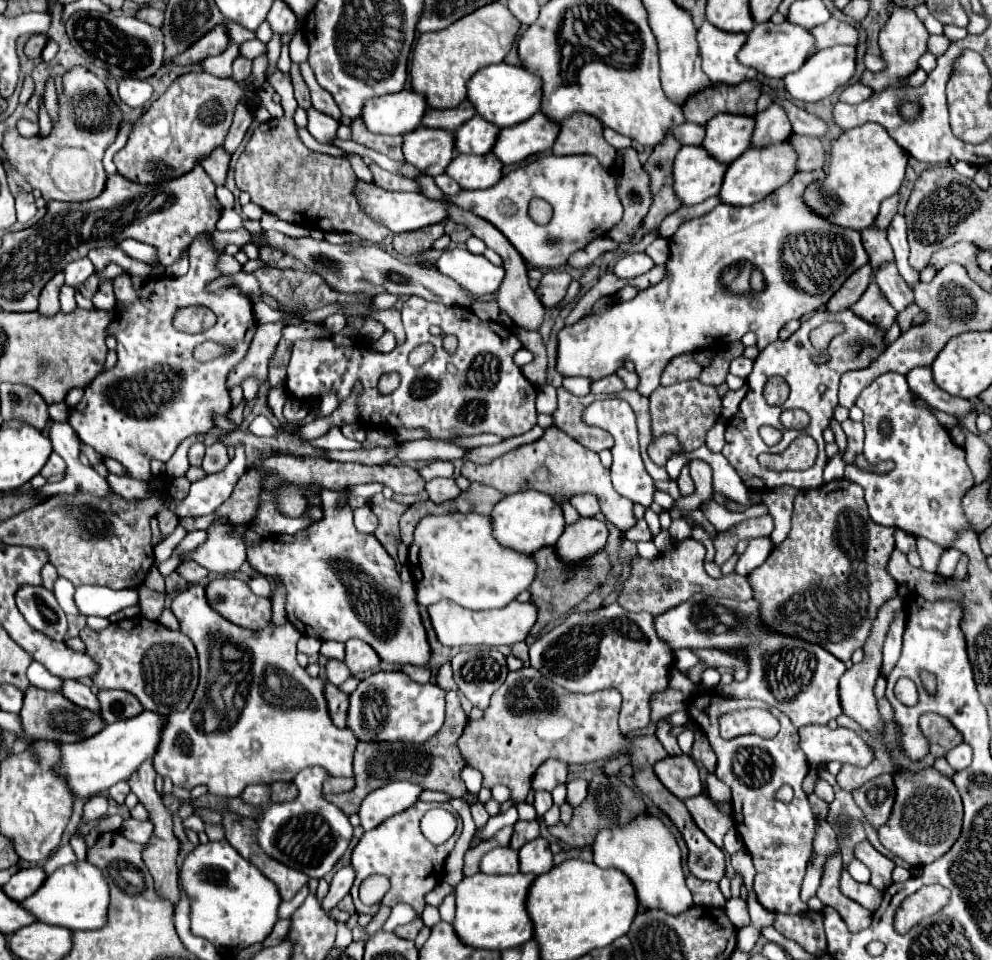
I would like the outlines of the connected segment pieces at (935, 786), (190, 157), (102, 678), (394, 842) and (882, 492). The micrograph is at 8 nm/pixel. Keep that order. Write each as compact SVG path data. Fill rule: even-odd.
M926 769L920 773L898 773L896 783L896 803L894 811L884 827L878 829L882 845L904 859L912 867L922 867L944 855L954 841L960 837L962 827L962 801L954 781L936 769Z
M260 55L254 59L254 71L246 81L220 79L208 73L186 73L178 77L138 119L126 147L114 155L118 173L136 183L164 183L192 171L200 159L224 143L244 89L258 89L264 83L266 67L268 57Z
M132 617L110 623L102 631L84 629L80 639L86 643L88 655L100 665L92 679L98 689L124 689L138 697L144 709L160 715L184 711L192 701L198 685L198 655L192 641L180 631L170 631L144 617Z
M418 801L408 811L402 811L398 815L386 819L374 831L368 831L368 833L362 835L362 839L358 841L358 845L352 851L352 865L356 869L356 881L354 881L354 887L352 887L350 895L354 899L354 905L356 905L358 913L372 915L372 917L378 913L378 905L368 907L368 905L364 905L358 899L358 887L360 887L360 883L366 877L370 877L370 875L386 875L390 879L392 887L386 893L386 897L382 899L382 903L388 905L388 907L394 907L398 903L408 903L418 915L422 915L422 911L426 907L426 899L424 897L426 897L426 893L430 893L440 883L438 879L444 875L442 871L444 871L446 857L448 857L448 853L452 851L456 839L462 833L462 819L458 815L456 833L444 845L432 845L430 841L426 841L424 835L422 835L422 831L420 831L420 819L432 807L440 807L440 803L422 803L422 801Z
M884 373L876 377L860 393L856 405L864 411L864 457L872 465L886 459L896 463L894 471L888 475L874 475L860 471L854 465L846 465L844 479L862 485L866 491L864 499L870 519L880 525L894 525L910 535L926 537L944 549L950 549L964 531L976 531L962 511L962 497L974 485L974 477L964 459L964 449L950 439L946 427L942 427L942 423L938 423L930 411L916 407L914 395L906 383L906 375ZM882 419L892 423L890 437L882 437L878 431Z

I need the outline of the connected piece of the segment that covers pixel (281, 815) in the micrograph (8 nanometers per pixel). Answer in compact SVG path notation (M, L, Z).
M312 767L304 769L298 773L294 783L298 785L298 799L296 801L286 801L286 803L268 803L270 801L270 787L268 785L250 785L244 789L242 799L250 805L268 805L264 815L258 819L258 839L260 847L264 849L266 855L272 859L298 869L306 873L308 877L324 877L346 853L354 827L350 825L348 817L332 803L322 799L322 783L328 777L328 773L322 767Z

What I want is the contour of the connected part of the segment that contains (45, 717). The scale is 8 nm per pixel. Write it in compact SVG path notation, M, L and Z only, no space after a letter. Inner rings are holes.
M30 685L24 693L24 707L20 711L20 719L22 719L22 729L26 731L23 739L17 739L14 742L14 746L10 752L10 755L18 754L24 751L33 739L40 739L40 737L46 737L46 739L52 739L52 741L62 741L62 743L76 743L80 739L86 739L86 737L92 737L96 735L102 727L104 727L104 721L98 719L96 715L92 715L90 711L86 709L80 709L76 707L74 703L70 703L62 693L54 693L54 691L44 691L44 689L38 689L34 685Z

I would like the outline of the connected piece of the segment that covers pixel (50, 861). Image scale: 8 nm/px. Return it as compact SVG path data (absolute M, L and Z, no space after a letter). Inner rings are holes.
M62 845L62 847L58 847L42 865L44 865L46 873L54 873L58 867L70 865L70 863L74 863L74 861L76 861L76 855L74 855L72 847L70 847L70 845Z

